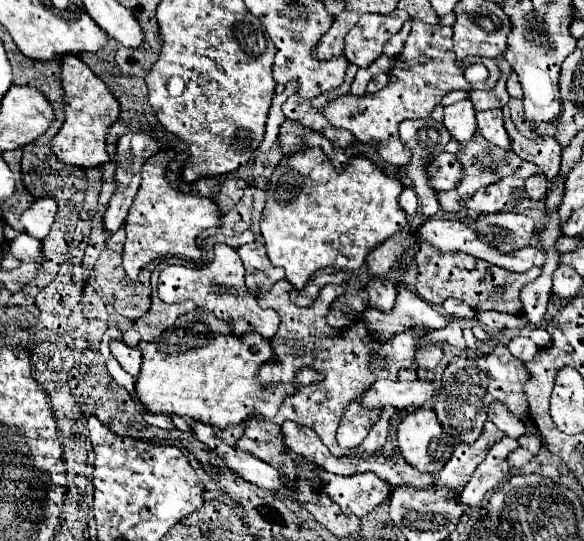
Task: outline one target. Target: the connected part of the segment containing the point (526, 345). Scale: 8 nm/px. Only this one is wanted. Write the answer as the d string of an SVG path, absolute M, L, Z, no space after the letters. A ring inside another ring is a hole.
M512 338L508 344L508 350L512 352L512 356L516 356L522 362L530 362L530 358L534 358L534 354L538 352L538 346L530 340L530 338Z

